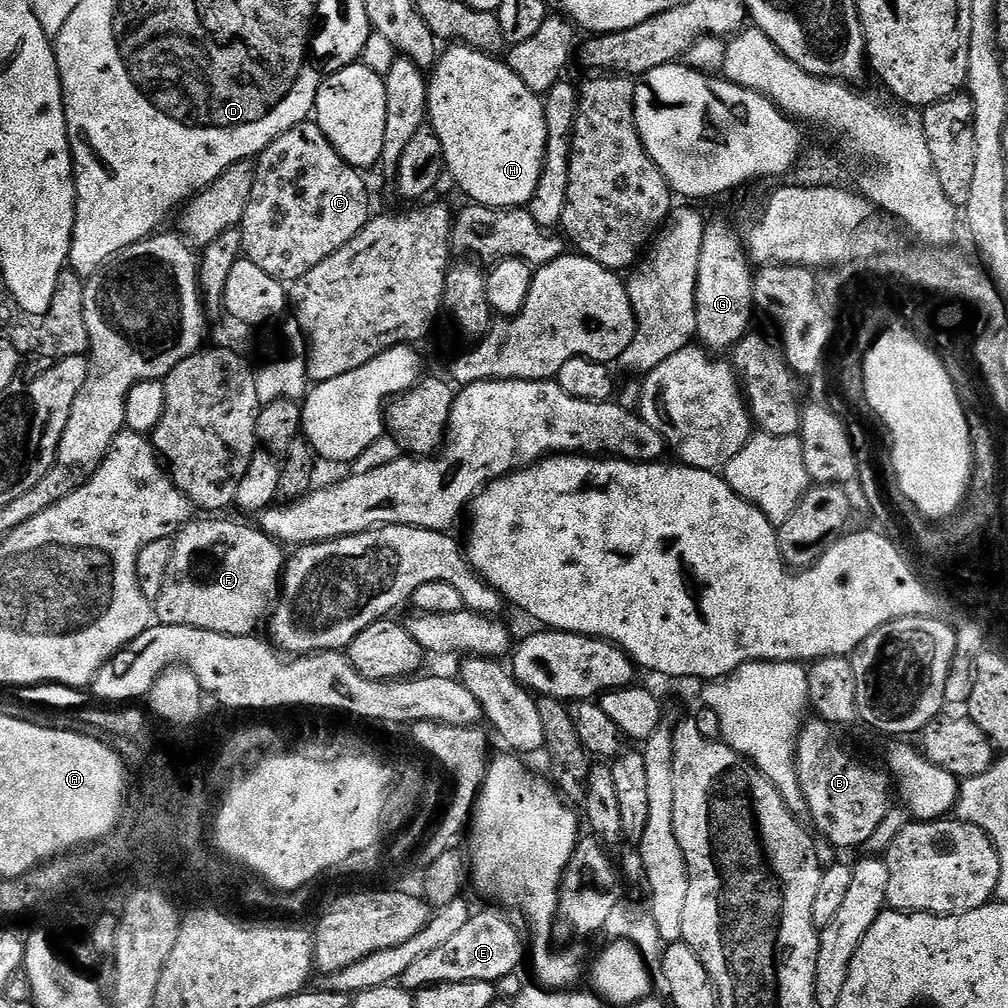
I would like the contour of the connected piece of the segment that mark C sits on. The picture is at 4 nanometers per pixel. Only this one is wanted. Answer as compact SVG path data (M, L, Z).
M305 122L286 130L260 153L255 165L254 190L240 219L238 233L246 259L266 270L266 274L275 280L295 282L302 278L302 274L310 274L318 262L330 258L330 254L349 244L368 225L373 215L368 184L360 177L363 175L341 158L315 122Z

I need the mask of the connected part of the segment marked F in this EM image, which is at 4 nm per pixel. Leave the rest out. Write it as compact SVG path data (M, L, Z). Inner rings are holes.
M193 518L176 533L172 540L172 553L170 554L170 570L166 570L166 586L162 586L162 594L154 602L154 616L161 624L173 624L174 626L198 626L202 630L214 630L218 634L230 634L231 636L251 636L257 631L260 623L265 623L270 609L274 604L274 597L282 587L282 577L286 563L286 552L273 537L268 536L259 527L251 528L248 524L239 524L236 520L220 520L224 518Z

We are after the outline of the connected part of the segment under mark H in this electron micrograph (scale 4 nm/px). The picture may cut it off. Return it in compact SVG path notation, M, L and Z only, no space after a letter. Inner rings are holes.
M452 46L448 53L441 55L437 59L436 67L431 69L428 82L428 118L427 123L438 134L442 142L442 154L444 155L444 166L447 175L456 179L456 184L469 197L473 204L484 204L487 208L524 208L531 205L534 194L538 190L538 182L542 174L544 165L544 155L546 154L546 114L544 113L543 99L537 93L530 91L526 82L514 74L514 70L508 68L503 59L488 56L484 52L475 52L473 48L467 46Z

